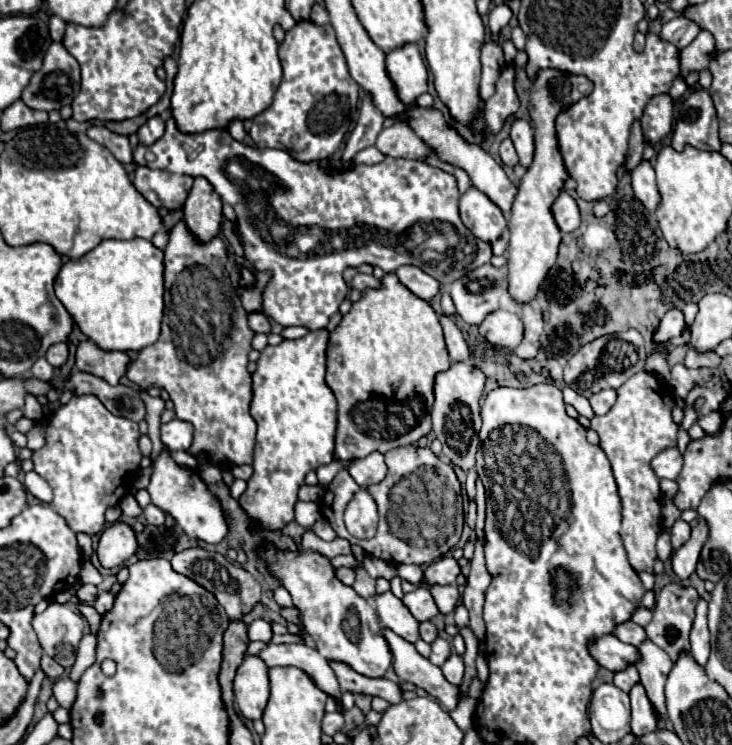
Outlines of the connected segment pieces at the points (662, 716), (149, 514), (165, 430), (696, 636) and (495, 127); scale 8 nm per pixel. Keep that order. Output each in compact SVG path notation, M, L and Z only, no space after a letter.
M645 640L645 644L641 644L639 652L641 652L641 664L637 664L637 670L641 674L641 684L657 714L657 726L665 728L667 708L665 708L663 688L665 688L665 676L669 674L669 668L673 666L673 662L667 656L667 652L657 648L651 640Z
M149 504L149 506L143 510L143 516L145 516L147 524L151 524L151 526L161 526L161 524L165 522L165 512L159 510L159 508L153 506L153 504Z
M171 420L161 426L161 442L169 450L187 450L191 440L193 440L191 424L185 424L181 420Z
M699 600L695 608L695 620L691 626L691 654L701 666L705 666L709 650L711 646L709 646L709 628L707 628L707 602Z
M517 52L515 64L507 66L499 80L497 80L497 92L495 96L491 96L489 100L485 100L485 110L483 110L483 118L485 124L489 128L489 132L499 132L505 118L515 114L519 108L519 98L515 92L515 66L525 66L525 52Z

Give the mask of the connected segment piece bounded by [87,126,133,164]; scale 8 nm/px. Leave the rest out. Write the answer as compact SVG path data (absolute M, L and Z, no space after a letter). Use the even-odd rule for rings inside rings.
M91 126L91 128L87 130L87 134L89 134L95 142L99 142L101 146L109 148L109 150L113 152L113 156L115 156L119 162L123 162L123 164L133 162L133 156L131 156L131 144L129 144L129 138L127 138L127 136L115 134L115 132L107 130L105 126ZM91 130L99 130L99 132L95 132L95 134L91 136Z

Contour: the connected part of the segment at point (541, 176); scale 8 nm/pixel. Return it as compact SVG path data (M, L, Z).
M541 70L537 80L533 82L531 90L531 118L535 122L535 158L533 164L527 168L527 174L521 178L519 184L519 194L513 202L511 218L509 218L509 258L507 258L507 268L509 268L509 294L517 304L527 304L531 302L539 286L543 284L547 272L557 260L557 248L561 242L561 230L557 228L553 214L549 212L553 200L559 196L565 180L567 180L567 170L563 166L563 158L559 154L557 146L557 136L555 136L555 116L557 112L569 108L575 104L579 98L585 94L579 90L581 82L589 82L583 76L573 76L567 72L559 70Z

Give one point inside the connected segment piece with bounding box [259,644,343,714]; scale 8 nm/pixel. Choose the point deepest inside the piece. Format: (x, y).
(307, 659)

